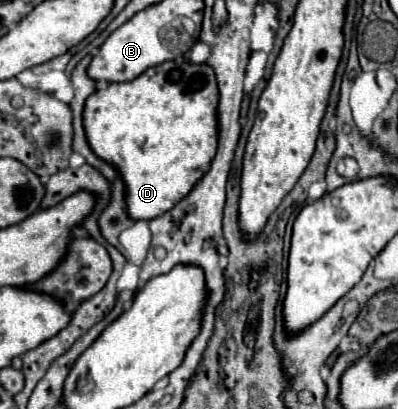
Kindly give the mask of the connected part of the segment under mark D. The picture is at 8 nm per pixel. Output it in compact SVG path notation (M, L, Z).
M186 59L166 61L166 63L160 63L156 67L150 67L140 77L136 77L134 81L128 81L128 83L102 85L86 99L84 113L82 113L86 141L96 157L110 163L120 173L124 187L126 187L126 211L128 211L128 217L132 221L150 221L150 219L170 211L178 201L182 201L182 197L186 197L186 193L190 193L190 189L194 187L194 181L198 181L198 177L202 177L202 173L206 173L206 165L210 165L210 161L214 159L214 105L218 105L218 85L214 81L214 71L204 63L192 65Z

